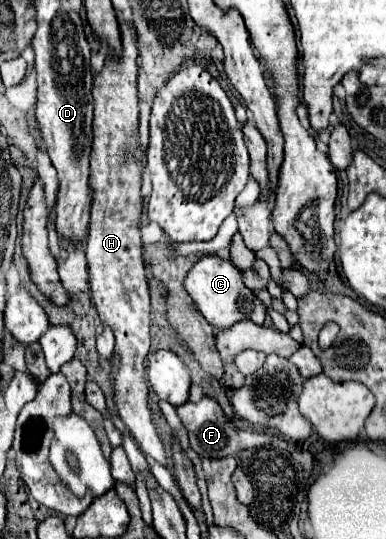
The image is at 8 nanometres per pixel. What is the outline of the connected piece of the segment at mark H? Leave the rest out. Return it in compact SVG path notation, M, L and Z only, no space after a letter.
M121 23L121 35L123 35L123 55L111 57L107 53L103 71L95 75L95 119L93 119L93 151L91 151L91 175L93 175L93 205L91 205L91 221L89 221L89 235L87 235L87 265L89 265L89 285L93 293L93 303L99 311L99 317L105 325L109 325L115 333L115 351L121 359L121 367L115 373L115 405L119 411L119 417L131 431L133 439L137 441L139 449L159 461L161 465L167 465L167 453L163 447L163 439L153 425L151 409L149 409L149 389L147 389L147 377L145 377L145 359L149 355L149 309L151 309L151 297L149 297L149 283L145 277L145 265L143 265L143 243L139 233L139 215L141 215L141 165L135 159L135 151L139 149L139 135L137 135L137 119L139 119L139 107L137 107L137 69L139 69L139 53L131 39L129 29Z

